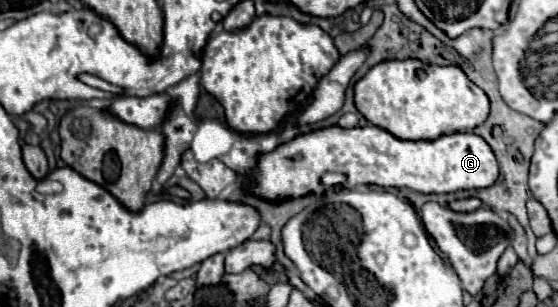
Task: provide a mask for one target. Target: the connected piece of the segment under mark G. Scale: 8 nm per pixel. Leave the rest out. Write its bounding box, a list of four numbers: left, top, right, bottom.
[251,126,499,202]

